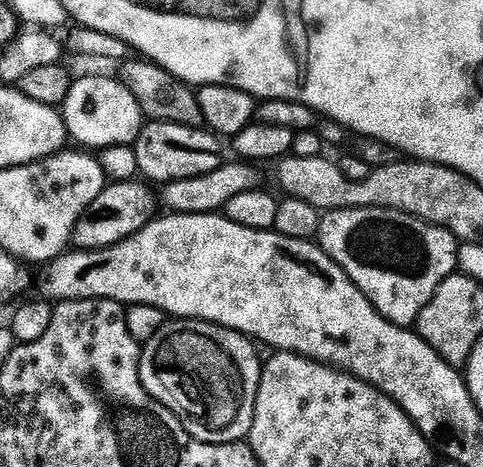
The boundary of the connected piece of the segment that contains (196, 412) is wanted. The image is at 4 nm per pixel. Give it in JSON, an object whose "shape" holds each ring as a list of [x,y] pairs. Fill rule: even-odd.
{"shape":[[[169,320],[149,341],[143,342],[140,353],[140,382],[144,384],[144,390],[158,403],[162,403],[162,407],[172,412],[191,437],[202,443],[221,445],[245,440],[252,430],[254,419],[254,397],[245,382],[246,376],[250,374],[249,370],[246,368],[240,374],[246,367],[245,362],[228,346],[230,344],[227,340],[209,335],[208,341],[204,341],[204,337],[196,337],[196,333],[180,333],[180,329],[202,329],[202,321]]]}

